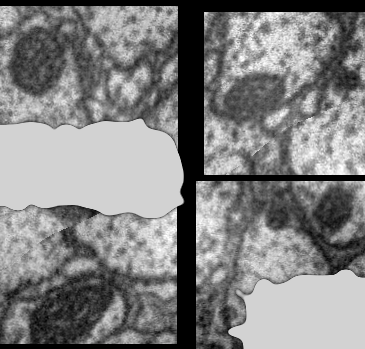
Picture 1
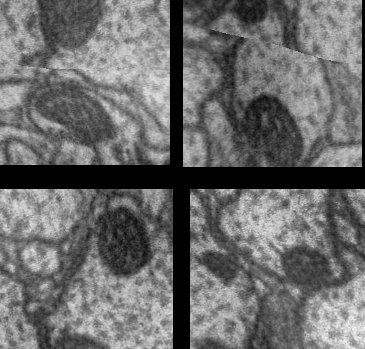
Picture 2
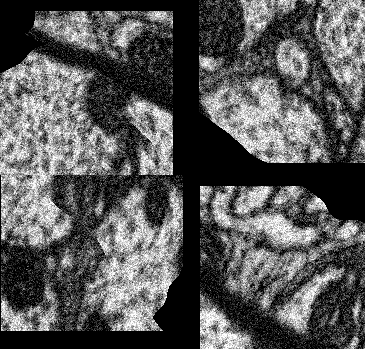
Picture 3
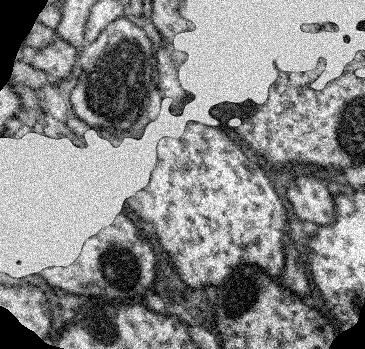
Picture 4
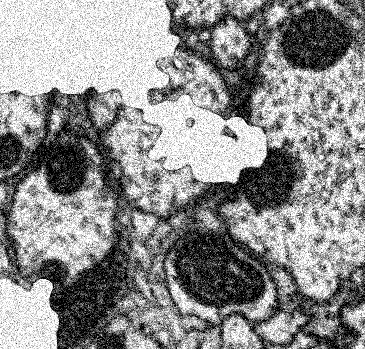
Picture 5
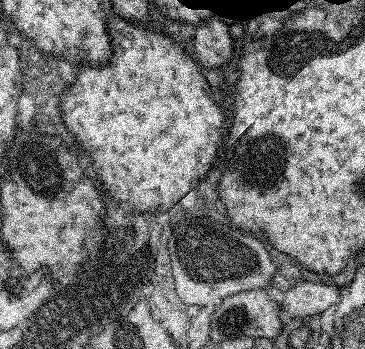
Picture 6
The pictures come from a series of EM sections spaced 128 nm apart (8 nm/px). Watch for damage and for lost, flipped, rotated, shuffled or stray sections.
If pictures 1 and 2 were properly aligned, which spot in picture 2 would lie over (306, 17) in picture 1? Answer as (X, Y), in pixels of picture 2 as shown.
(259, 209)

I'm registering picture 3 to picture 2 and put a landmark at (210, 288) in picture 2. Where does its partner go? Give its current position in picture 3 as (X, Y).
(119, 290)

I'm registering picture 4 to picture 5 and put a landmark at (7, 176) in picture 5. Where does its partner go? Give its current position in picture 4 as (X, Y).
(91, 323)

